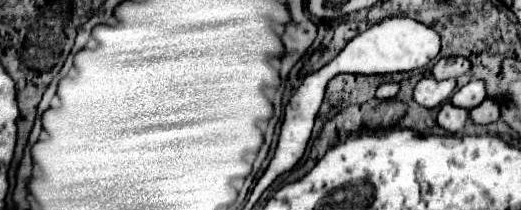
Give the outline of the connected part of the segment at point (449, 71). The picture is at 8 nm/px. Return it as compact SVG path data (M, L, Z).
M455 56L455 58L441 58L433 68L433 78L437 80L445 80L445 78L459 78L463 74L469 74L471 70L471 62L463 56Z

